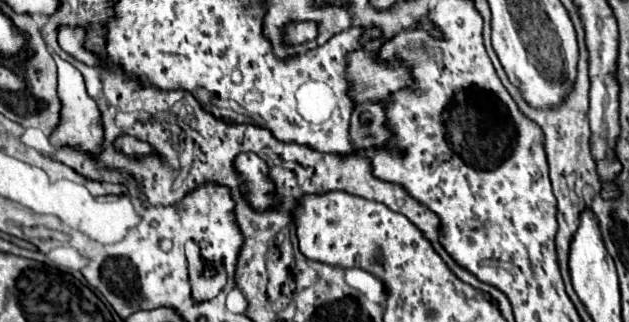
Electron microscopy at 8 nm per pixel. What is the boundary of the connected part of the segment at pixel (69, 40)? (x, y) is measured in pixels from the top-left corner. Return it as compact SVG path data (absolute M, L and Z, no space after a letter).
M59 26L57 42L73 58L85 62L87 66L97 66L97 54L85 48L85 28L83 26Z

